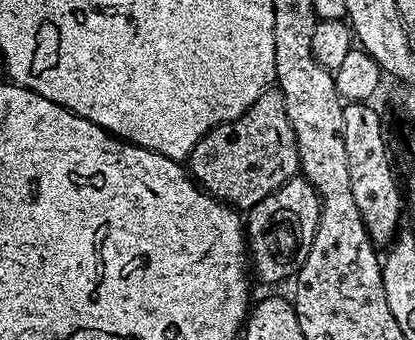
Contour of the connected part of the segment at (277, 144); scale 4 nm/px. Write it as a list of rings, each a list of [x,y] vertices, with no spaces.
[[[267,89],[240,117],[231,123],[221,123],[196,141],[188,160],[190,178],[206,191],[213,199],[228,203],[235,209],[255,207],[268,193],[280,189],[289,179],[299,174],[298,146],[292,133],[292,125],[288,125],[288,113],[284,105],[282,92],[277,89]]]

